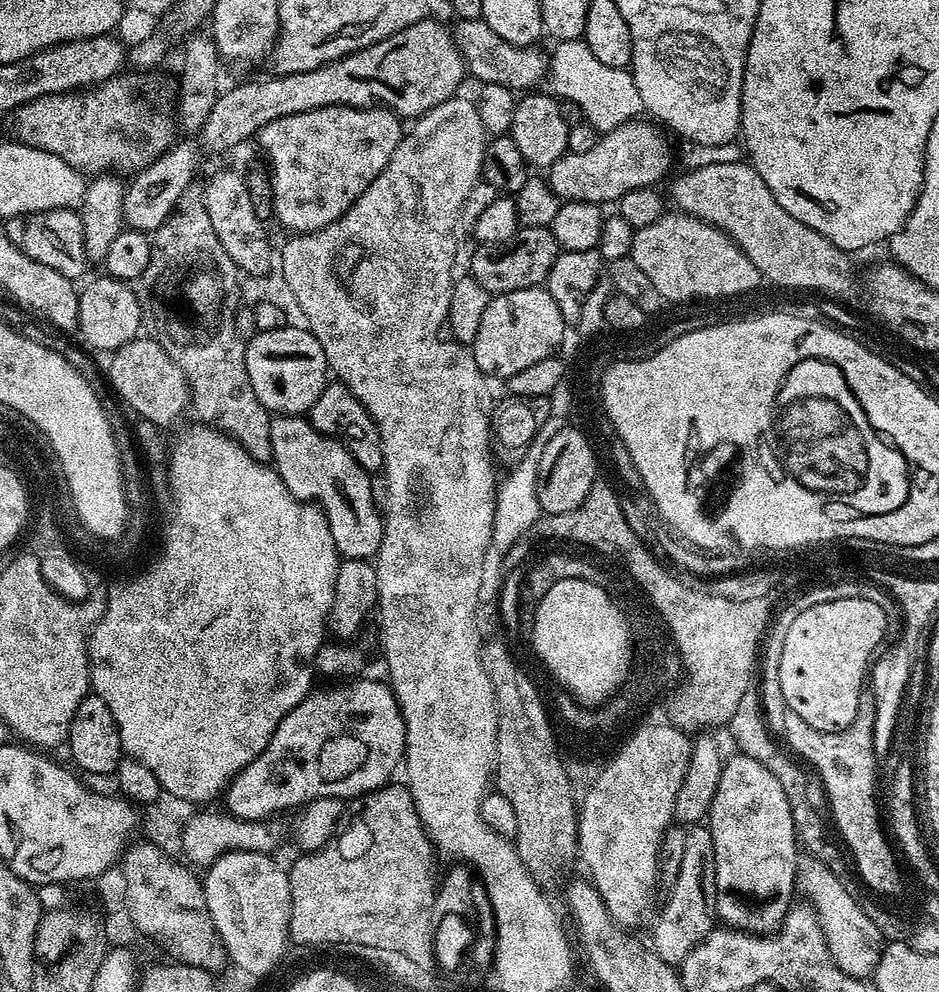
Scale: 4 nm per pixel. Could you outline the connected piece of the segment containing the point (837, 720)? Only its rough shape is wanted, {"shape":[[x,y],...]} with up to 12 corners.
{"shape":[[858,597],[794,618],[788,711],[846,730],[890,616]]}

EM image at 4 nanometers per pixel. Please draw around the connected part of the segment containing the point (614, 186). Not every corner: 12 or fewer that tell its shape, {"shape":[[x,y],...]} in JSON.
{"shape":[[633,118],[546,169],[561,202],[659,185],[669,137]]}

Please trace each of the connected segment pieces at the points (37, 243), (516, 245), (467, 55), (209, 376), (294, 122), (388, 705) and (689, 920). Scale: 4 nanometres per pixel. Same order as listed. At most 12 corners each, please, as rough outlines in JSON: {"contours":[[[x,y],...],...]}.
{"contours":[[[79,211],[27,212],[2,231],[26,258],[79,281],[90,261]],[[551,227],[476,244],[489,294],[541,287],[562,251]],[[484,21],[455,25],[469,77],[532,90],[548,75],[539,47],[519,48]],[[199,199],[151,233],[140,326],[191,411],[271,461],[234,318],[242,272]],[[326,106],[258,133],[288,234],[330,226],[386,170],[389,108]],[[383,679],[313,690],[222,793],[237,820],[393,779]],[[691,825],[650,948],[678,966],[717,927],[714,838]]]}

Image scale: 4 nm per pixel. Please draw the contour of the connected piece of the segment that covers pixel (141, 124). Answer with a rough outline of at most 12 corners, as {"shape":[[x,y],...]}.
{"shape":[[136,70],[26,101],[11,139],[81,174],[135,174],[174,143]]}

